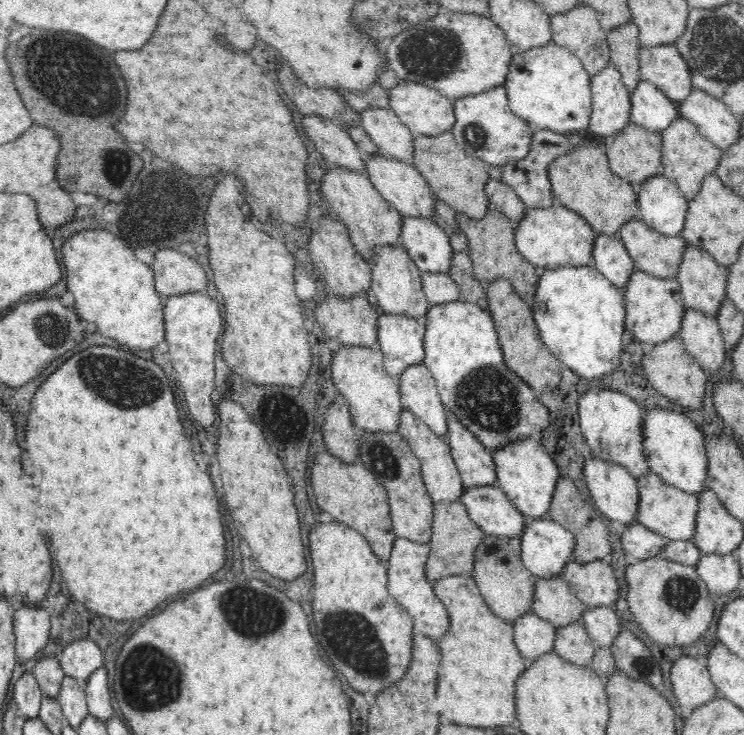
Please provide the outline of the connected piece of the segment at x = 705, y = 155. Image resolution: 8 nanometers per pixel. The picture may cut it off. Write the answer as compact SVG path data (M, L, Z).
M678 117L672 124L660 132L661 135L661 169L660 173L680 187L688 201L700 192L704 176L714 173L722 156L723 149L712 141L705 139L698 127L688 119Z

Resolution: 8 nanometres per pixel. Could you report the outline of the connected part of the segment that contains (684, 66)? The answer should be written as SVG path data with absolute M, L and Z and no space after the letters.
M674 44L640 46L637 58L641 80L655 84L670 101L679 104L693 92L688 63Z

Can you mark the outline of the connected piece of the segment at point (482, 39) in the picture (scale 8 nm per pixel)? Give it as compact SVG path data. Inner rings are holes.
M444 7L440 8L436 16L407 28L386 42L385 49L389 67L402 80L433 87L450 100L487 92L504 85L513 56L510 43L504 39L504 31L488 15L450 11Z

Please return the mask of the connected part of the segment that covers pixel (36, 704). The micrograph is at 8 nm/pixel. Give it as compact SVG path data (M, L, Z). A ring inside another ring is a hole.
M26 672L14 682L12 700L27 719L38 717L41 707L42 691L33 672Z

